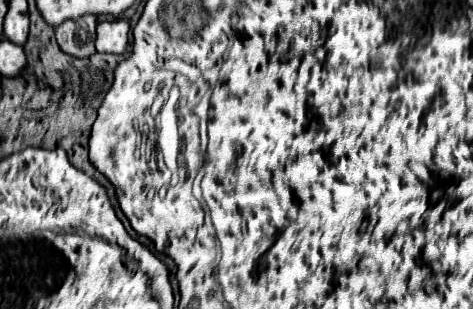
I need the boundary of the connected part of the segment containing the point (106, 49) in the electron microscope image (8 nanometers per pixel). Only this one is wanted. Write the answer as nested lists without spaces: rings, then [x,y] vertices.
[[[104,20],[98,22],[96,50],[100,54],[124,54],[128,46],[130,26],[126,20]]]

